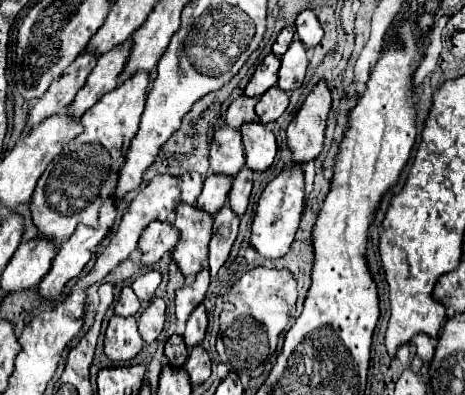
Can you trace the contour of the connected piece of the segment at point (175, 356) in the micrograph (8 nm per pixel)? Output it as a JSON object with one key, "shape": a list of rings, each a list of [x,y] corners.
{"shape":[[[171,335],[169,341],[165,343],[165,355],[169,359],[171,365],[175,367],[183,367],[187,361],[187,347],[181,335]]]}

